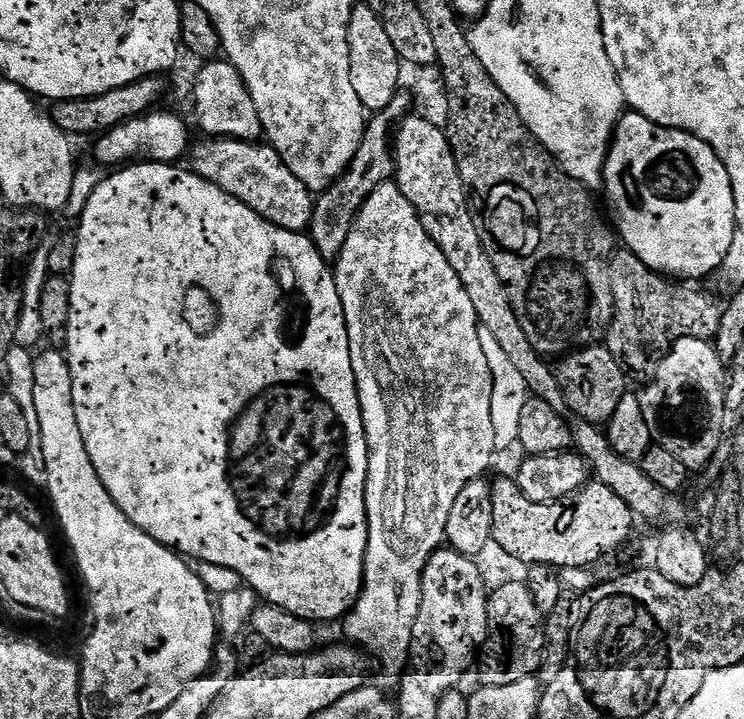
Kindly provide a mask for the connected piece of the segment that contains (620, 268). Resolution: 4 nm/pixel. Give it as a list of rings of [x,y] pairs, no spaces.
[[[627,250],[613,252],[610,278],[614,310],[606,333],[606,346],[629,373],[644,372],[648,367],[649,371],[683,336],[715,341],[722,322],[722,304],[707,296],[700,286],[673,282]]]

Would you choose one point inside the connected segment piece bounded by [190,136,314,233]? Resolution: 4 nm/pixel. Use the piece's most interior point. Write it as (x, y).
(253, 172)

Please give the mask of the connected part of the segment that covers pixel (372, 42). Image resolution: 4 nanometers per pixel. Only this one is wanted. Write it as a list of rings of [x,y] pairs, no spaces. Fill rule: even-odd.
[[[364,2],[357,3],[352,10],[352,18],[348,27],[350,42],[350,82],[354,82],[354,94],[362,98],[362,106],[369,113],[383,111],[397,99],[396,90],[399,82],[400,55],[394,50],[394,42],[390,42],[390,34],[386,34],[386,26],[381,13],[376,12]]]

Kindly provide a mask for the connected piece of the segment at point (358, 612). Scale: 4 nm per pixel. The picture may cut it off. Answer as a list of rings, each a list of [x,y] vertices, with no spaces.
[[[389,182],[378,186],[368,200],[362,205],[355,220],[352,232],[346,238],[345,248],[334,264],[334,275],[338,294],[342,298],[342,310],[346,318],[346,330],[350,338],[350,362],[356,379],[356,389],[362,410],[362,422],[366,430],[368,443],[368,477],[366,478],[366,514],[368,515],[368,541],[366,542],[366,558],[364,559],[364,586],[355,604],[343,617],[345,641],[359,646],[369,657],[380,659],[379,683],[385,689],[395,689],[401,676],[408,668],[408,653],[412,650],[414,622],[418,618],[418,610],[422,606],[422,574],[426,570],[426,562],[445,543],[446,518],[450,518],[450,510],[454,507],[458,494],[470,482],[481,479],[484,471],[492,464],[492,455],[497,455],[494,446],[494,422],[490,422],[490,398],[492,397],[492,375],[490,362],[486,362],[486,353],[480,341],[480,325],[476,318],[474,302],[470,302],[470,294],[462,286],[460,276],[446,260],[446,254],[426,234],[420,216],[408,201],[399,184]]]

